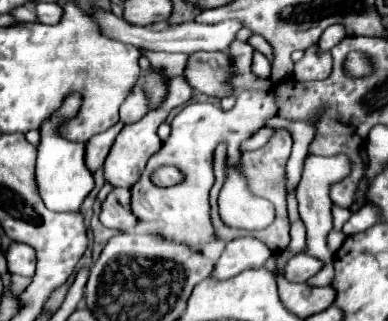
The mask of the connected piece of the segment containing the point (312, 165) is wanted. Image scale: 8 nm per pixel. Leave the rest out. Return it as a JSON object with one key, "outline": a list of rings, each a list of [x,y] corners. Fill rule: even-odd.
{"outline":[[[308,154],[306,160],[304,160],[304,170],[302,170],[302,180],[298,184],[298,204],[300,204],[300,218],[304,220],[306,224],[306,230],[308,230],[308,254],[310,256],[316,256],[316,258],[322,258],[326,262],[326,266],[314,276],[308,280],[310,286],[326,286],[326,284],[332,284],[334,280],[334,268],[332,268],[332,252],[328,250],[326,246],[326,238],[328,238],[328,232],[332,230],[332,200],[330,200],[330,184],[346,178],[346,174],[349,174],[351,170],[351,162],[349,158],[344,154],[334,156],[334,158],[322,158],[322,156],[314,156],[314,154]]]}

